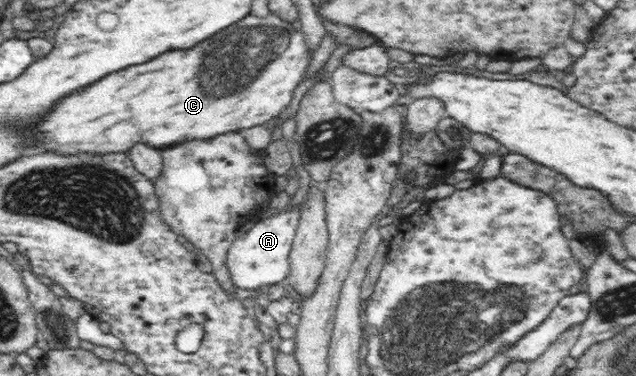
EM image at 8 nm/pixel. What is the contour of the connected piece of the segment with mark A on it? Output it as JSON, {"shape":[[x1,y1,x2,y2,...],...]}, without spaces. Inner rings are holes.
{"shape":[[302,203,283,208,274,215,256,221,252,227,246,227,231,244,224,263,231,282,238,288,257,290,262,286,280,283,288,276,289,256,299,225,299,208]]}

